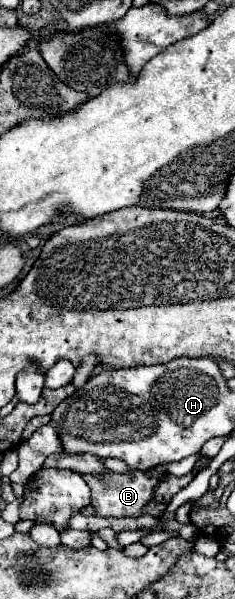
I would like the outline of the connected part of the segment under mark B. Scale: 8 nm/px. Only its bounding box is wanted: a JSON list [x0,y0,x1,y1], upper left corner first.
[84,469,166,519]

